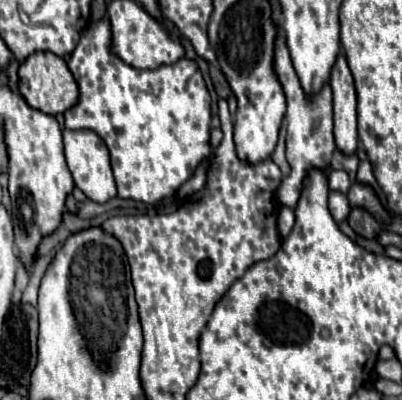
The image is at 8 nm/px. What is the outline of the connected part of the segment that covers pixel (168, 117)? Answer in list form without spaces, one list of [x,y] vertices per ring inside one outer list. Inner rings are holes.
[[[100,20],[82,32],[78,46],[70,54],[68,68],[78,82],[80,100],[64,112],[64,126],[68,130],[88,128],[106,142],[118,198],[154,204],[176,192],[210,154],[210,94],[192,60],[182,58],[172,66],[160,66],[156,70],[132,68],[110,52],[110,24],[108,20]]]

